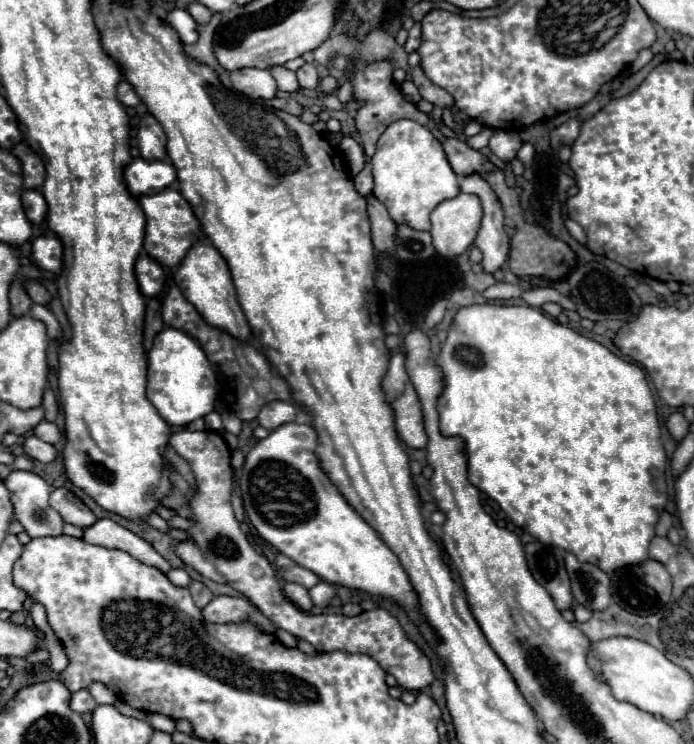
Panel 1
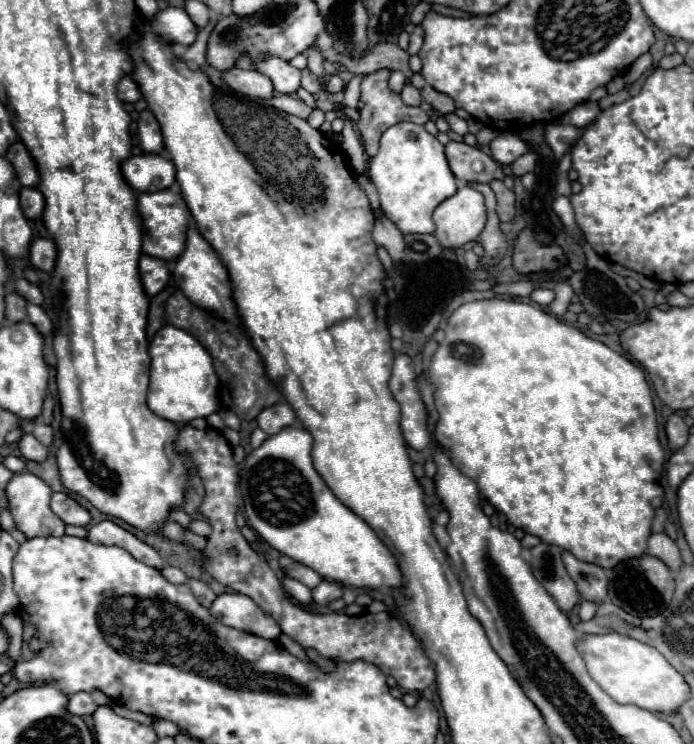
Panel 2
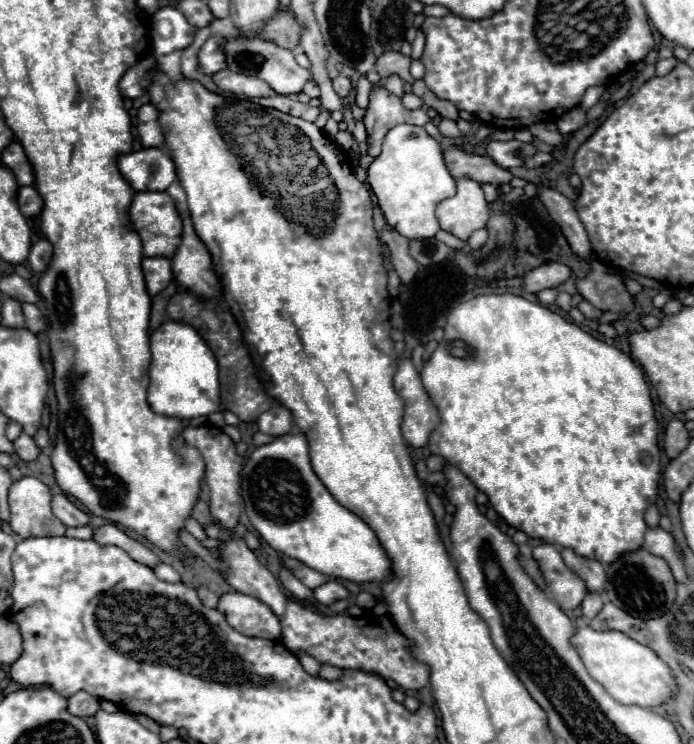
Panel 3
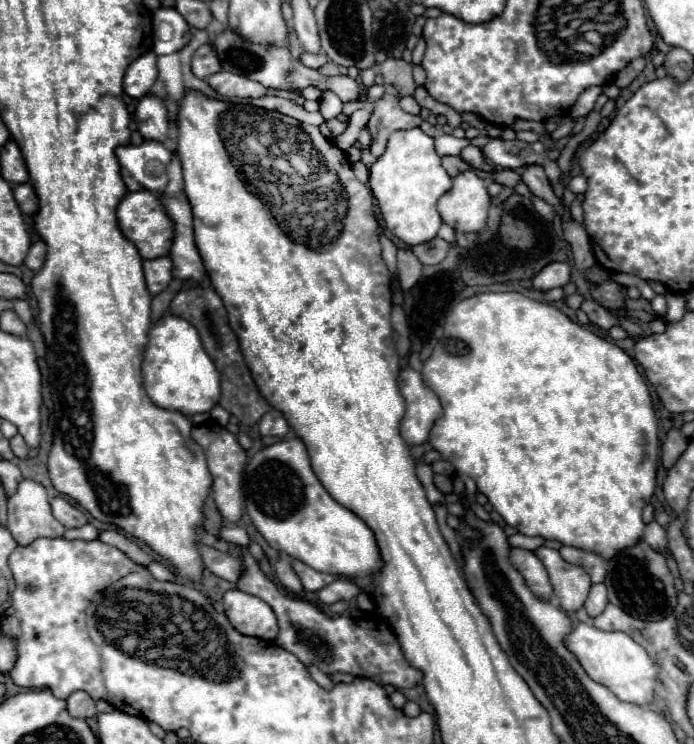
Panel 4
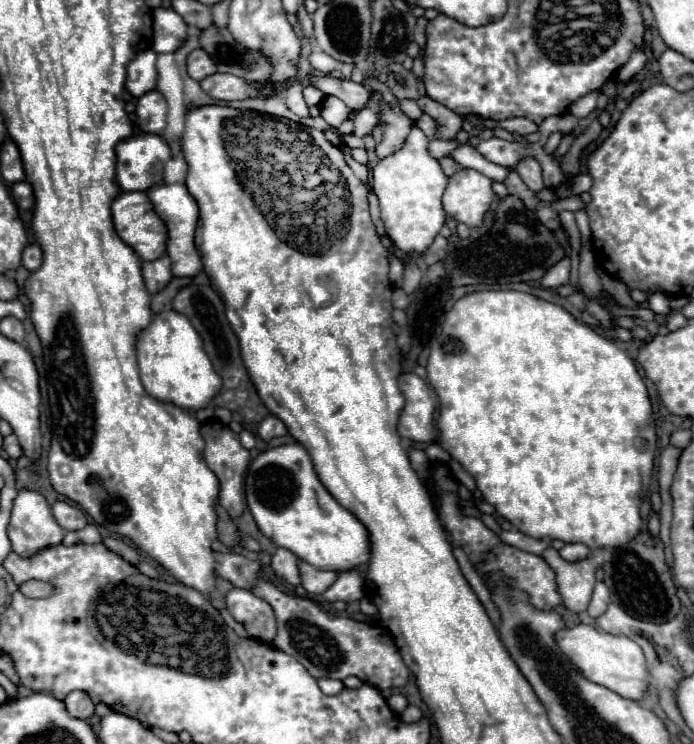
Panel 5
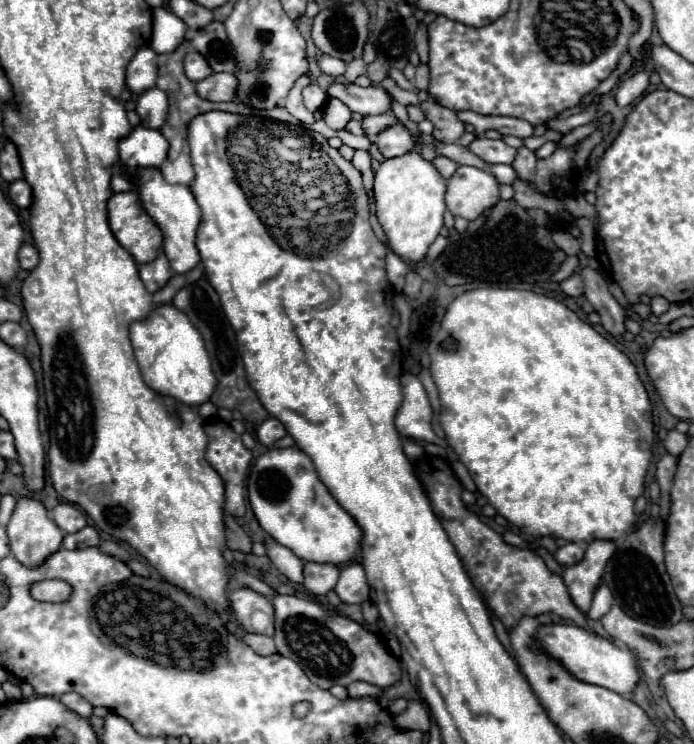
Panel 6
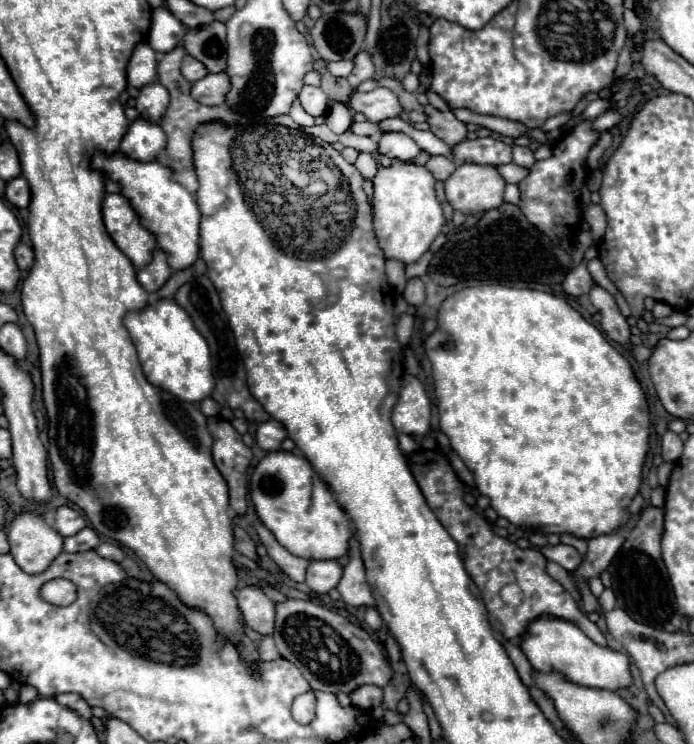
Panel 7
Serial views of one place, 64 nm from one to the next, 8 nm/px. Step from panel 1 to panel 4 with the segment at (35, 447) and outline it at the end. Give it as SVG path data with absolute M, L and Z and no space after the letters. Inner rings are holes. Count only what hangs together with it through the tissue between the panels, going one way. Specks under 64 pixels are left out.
M16 434L16 436L10 440L10 446L12 446L14 456L18 456L18 458L28 458L28 456L30 456L30 446L24 442L24 438L22 438L20 434Z

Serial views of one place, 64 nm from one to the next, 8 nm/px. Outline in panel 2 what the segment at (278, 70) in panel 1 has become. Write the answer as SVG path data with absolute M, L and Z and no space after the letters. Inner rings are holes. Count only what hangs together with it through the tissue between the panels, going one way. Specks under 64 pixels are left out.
M262 56L258 62L252 60L238 60L240 68L256 68L258 72L264 72L272 84L274 90L280 94L294 94L300 88L300 70L290 66L288 60L280 60L278 56Z

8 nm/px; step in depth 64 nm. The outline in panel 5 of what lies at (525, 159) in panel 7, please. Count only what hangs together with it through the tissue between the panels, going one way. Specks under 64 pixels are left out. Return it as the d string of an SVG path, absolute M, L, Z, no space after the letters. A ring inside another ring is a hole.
M520 160L520 164L516 166L516 172L520 174L520 178L524 180L524 184L532 190L532 192L542 192L544 180L542 180L542 168L536 160Z

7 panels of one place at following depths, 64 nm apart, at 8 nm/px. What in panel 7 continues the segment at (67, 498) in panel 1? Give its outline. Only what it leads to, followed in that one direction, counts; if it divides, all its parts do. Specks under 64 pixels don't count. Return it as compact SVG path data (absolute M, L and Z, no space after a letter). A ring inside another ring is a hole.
M60 506L56 508L56 514L54 514L54 528L62 534L62 536L72 536L76 532L80 532L82 528L86 526L86 520L84 516L70 508L70 506Z

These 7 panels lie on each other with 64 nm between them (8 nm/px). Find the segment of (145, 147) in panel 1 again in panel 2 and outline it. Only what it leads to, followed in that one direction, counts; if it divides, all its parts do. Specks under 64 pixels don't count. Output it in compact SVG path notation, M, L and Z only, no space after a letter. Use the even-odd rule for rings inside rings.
M150 110L140 112L138 138L140 138L140 148L144 154L162 154L164 152L162 130L160 130L160 124L156 122L156 118L152 116Z

